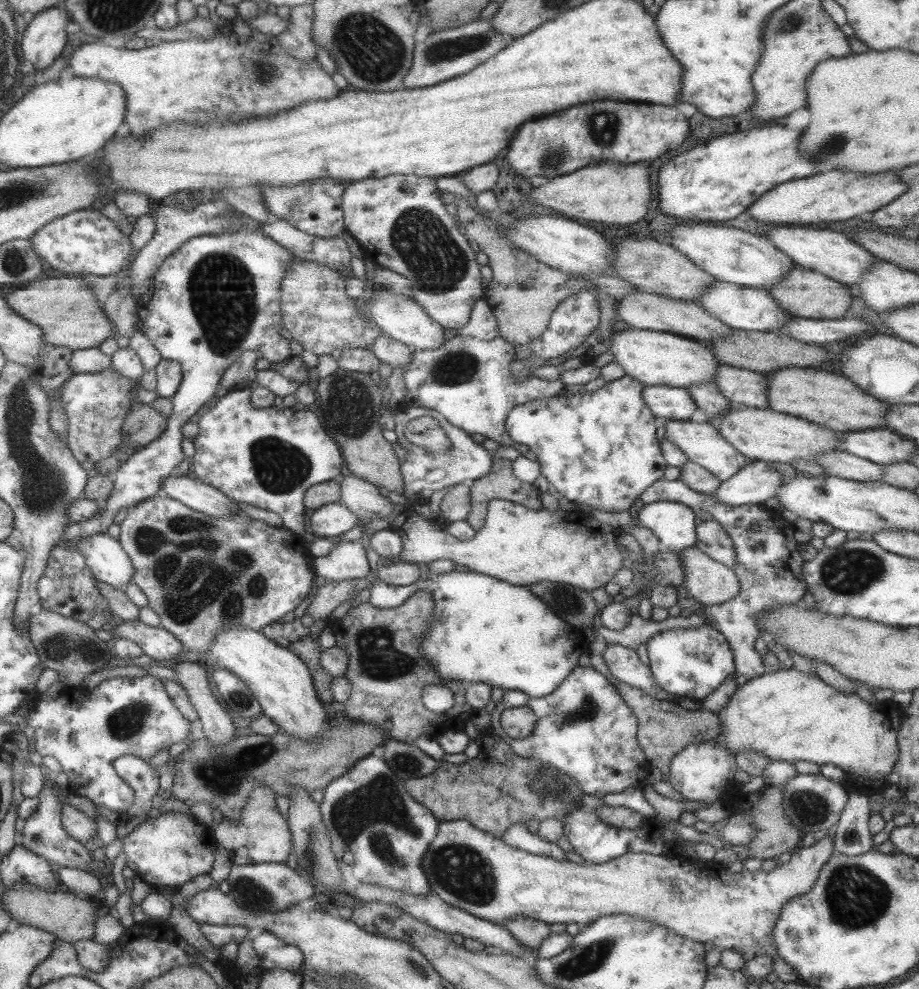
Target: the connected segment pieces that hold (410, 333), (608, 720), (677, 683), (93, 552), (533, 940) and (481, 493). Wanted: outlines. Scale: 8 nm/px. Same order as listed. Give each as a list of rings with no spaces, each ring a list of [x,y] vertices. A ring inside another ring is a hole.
[[[382,288],[382,292],[378,294],[372,291],[372,296],[366,301],[363,311],[368,309],[370,310],[370,318],[376,322],[383,334],[388,334],[388,336],[412,346],[414,350],[434,350],[440,345],[444,345],[444,341],[446,341],[444,328],[432,320],[412,296],[396,294]]]
[[[593,667],[574,668],[554,692],[532,698],[519,690],[507,690],[491,712],[489,731],[498,735],[524,758],[536,758],[576,778],[580,790],[602,798],[609,792],[622,792],[634,785],[644,785],[651,767],[640,747],[637,734],[639,722],[617,688]],[[530,706],[538,720],[530,736],[516,739],[508,736],[501,725],[506,708]]]
[[[708,622],[702,627],[677,628],[659,632],[646,642],[649,668],[664,691],[702,701],[718,686],[737,674],[734,651],[726,637]]]
[[[98,532],[78,540],[78,551],[101,584],[106,583],[120,589],[132,582],[132,562],[120,542],[111,538],[108,533]]]
[[[516,915],[504,921],[503,924],[522,945],[531,949],[540,948],[540,944],[551,933],[548,923],[524,915]]]
[[[493,459],[492,470],[470,483],[471,509],[466,520],[472,529],[482,529],[491,500],[504,499],[532,510],[543,508],[541,491],[533,483],[522,482],[512,472],[512,460]]]

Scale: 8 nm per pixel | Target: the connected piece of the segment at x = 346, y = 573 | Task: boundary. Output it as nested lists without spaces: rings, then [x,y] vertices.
[[[337,541],[330,554],[316,557],[313,564],[315,574],[328,581],[363,580],[370,576],[368,556],[361,541]]]

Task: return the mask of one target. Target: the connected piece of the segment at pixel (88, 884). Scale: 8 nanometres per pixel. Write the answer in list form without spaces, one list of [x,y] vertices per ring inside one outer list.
[[[60,864],[53,867],[61,886],[68,892],[74,892],[77,896],[89,898],[89,896],[96,896],[96,893],[102,889],[100,878],[96,877],[94,873],[60,866]]]

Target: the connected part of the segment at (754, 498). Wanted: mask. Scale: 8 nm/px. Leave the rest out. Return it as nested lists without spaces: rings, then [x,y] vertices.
[[[750,460],[740,468],[740,472],[720,483],[720,487],[709,496],[730,506],[758,505],[776,495],[784,480],[784,476],[774,468],[774,463]]]

